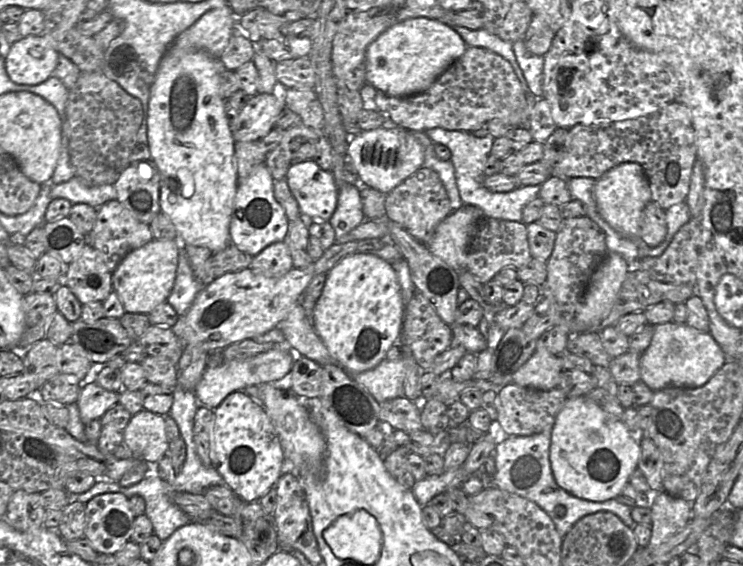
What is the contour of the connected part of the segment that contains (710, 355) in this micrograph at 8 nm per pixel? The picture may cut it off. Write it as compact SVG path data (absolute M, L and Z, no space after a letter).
M685 324L654 325L649 347L640 357L640 378L652 390L668 387L697 388L705 385L726 363L726 355L712 335Z

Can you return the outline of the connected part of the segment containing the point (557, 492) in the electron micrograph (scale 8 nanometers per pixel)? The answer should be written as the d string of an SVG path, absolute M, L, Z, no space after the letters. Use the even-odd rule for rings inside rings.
M544 429L531 436L501 436L500 431L494 430L494 432L497 433L496 472L493 476L496 488L517 494L537 504L549 515L561 538L565 537L578 520L600 511L614 513L631 529L637 525L631 517L631 507L619 503L616 499L603 502L584 500L571 495L557 485L549 459L552 429ZM559 505L566 507L566 514L561 518L555 514L555 508Z

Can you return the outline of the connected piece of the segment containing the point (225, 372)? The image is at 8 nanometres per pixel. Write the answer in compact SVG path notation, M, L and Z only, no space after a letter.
M272 349L245 360L231 361L223 361L220 354L211 353L208 366L193 392L201 405L215 409L232 392L283 379L291 371L294 361L290 350L285 349Z

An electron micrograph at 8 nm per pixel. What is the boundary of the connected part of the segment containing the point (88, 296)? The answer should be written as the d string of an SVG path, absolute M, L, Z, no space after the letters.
M86 244L81 253L65 266L65 284L82 305L103 302L112 292L112 272L93 246Z

